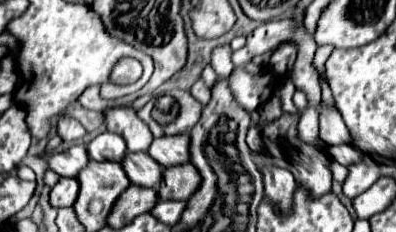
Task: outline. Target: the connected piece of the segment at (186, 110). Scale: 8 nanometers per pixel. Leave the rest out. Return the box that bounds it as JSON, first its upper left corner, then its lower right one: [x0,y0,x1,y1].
[137,88,203,138]

